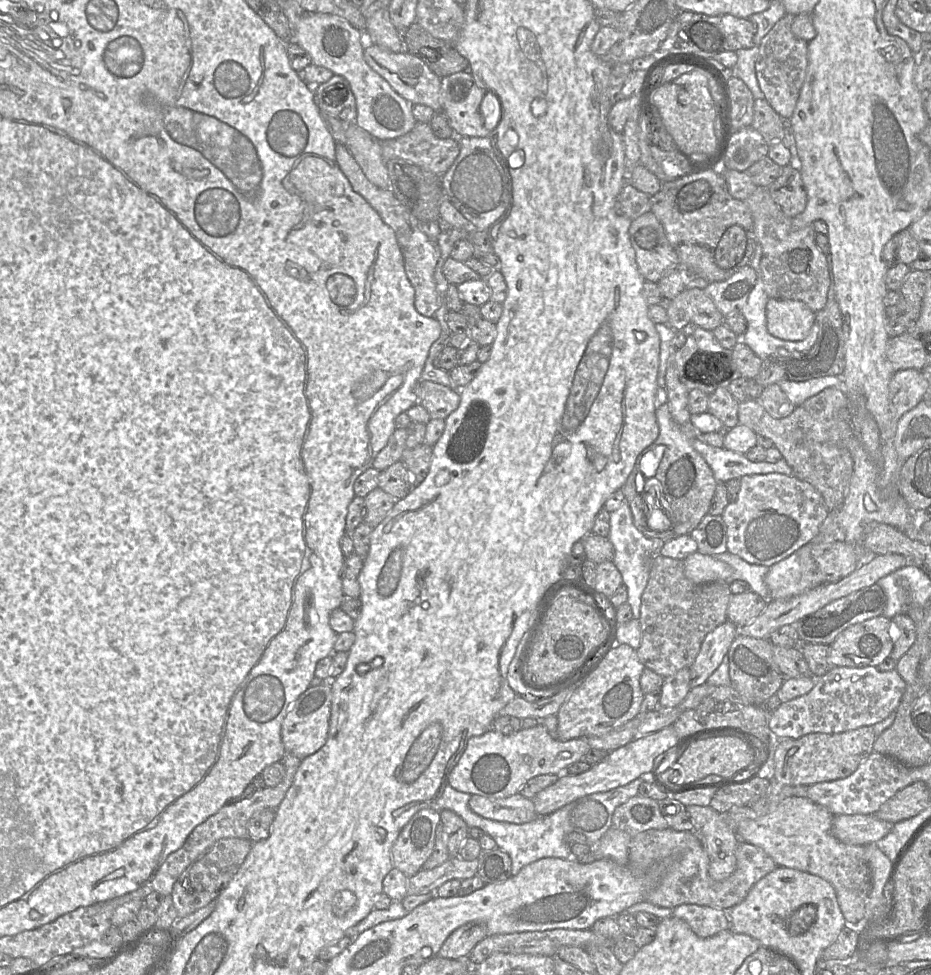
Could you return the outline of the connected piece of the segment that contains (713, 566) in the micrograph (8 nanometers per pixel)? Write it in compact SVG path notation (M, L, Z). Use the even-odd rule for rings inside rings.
M698 551L687 556L683 564L685 576L695 584L725 581L732 574L730 565Z

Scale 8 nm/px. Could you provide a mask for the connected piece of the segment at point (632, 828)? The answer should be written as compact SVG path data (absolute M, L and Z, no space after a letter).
M639 795L615 809L612 827L628 833L631 837L648 830L669 828L660 810L659 801Z

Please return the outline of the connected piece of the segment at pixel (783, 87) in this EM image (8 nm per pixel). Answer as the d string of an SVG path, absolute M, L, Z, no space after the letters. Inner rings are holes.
M786 13L772 29L764 36L759 46L759 52L756 59L755 70L756 77L766 101L775 110L775 112L784 120L791 118L797 104L800 91L805 79L808 66L808 42L797 38L791 31L791 25L794 20L793 15Z

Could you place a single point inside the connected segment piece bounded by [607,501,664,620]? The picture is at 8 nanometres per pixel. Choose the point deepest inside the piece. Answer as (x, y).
(632, 550)

